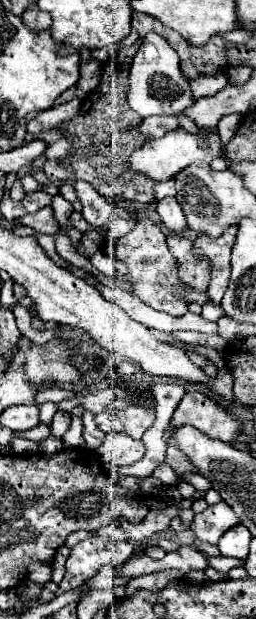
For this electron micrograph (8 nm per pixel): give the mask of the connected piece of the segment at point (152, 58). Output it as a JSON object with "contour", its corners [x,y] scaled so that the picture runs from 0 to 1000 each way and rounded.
{"contour":[[[578,53],[539,79],[500,121],[500,170],[547,189],[586,186],[695,186],[766,166],[742,134],[703,118],[688,82],[617,53]]]}

